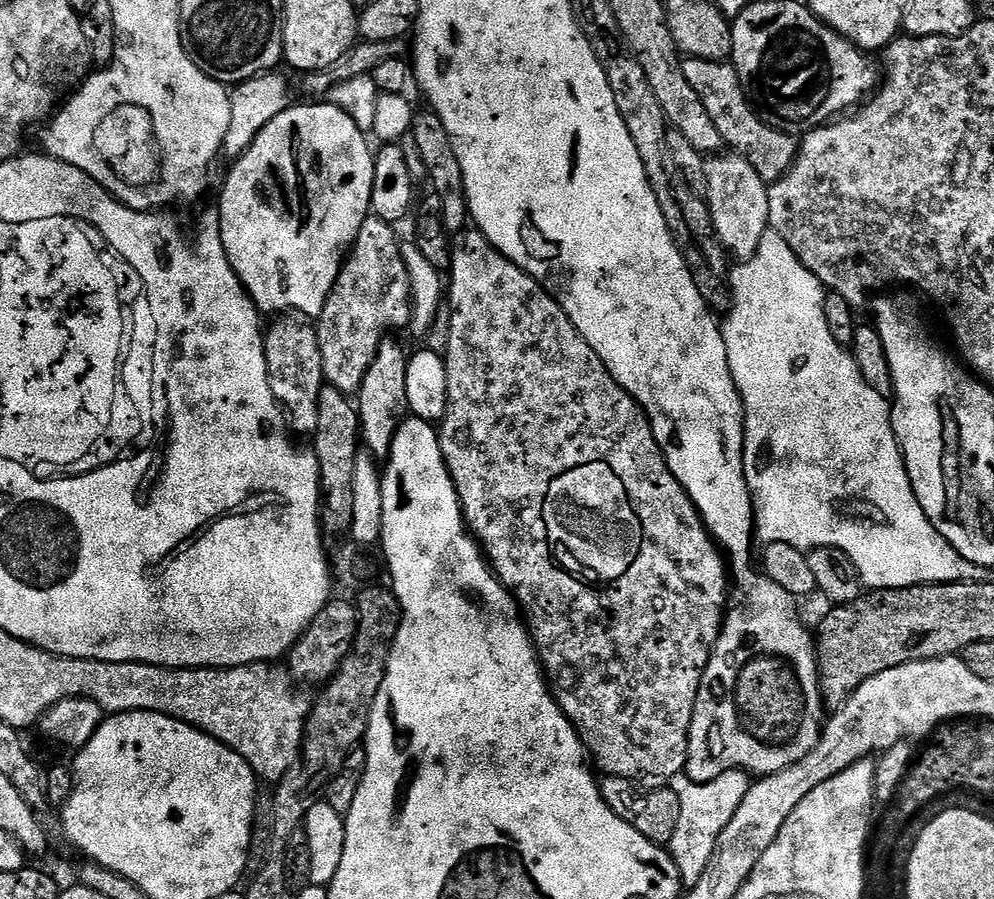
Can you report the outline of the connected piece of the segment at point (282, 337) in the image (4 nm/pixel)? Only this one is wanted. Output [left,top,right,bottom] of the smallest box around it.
[264,319,326,437]

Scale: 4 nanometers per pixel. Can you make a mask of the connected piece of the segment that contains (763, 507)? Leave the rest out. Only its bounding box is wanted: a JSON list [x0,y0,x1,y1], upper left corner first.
[722,230,974,590]

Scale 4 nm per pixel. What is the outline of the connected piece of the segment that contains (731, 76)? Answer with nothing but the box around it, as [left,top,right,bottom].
[683,59,798,185]

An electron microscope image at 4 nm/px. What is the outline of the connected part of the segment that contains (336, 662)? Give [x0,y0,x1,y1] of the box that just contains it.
[286,599,358,685]

